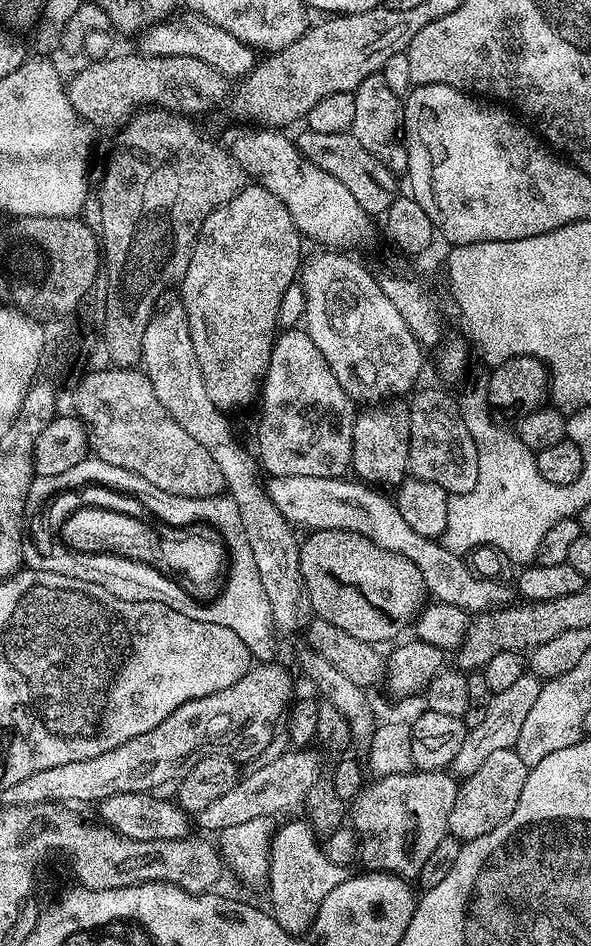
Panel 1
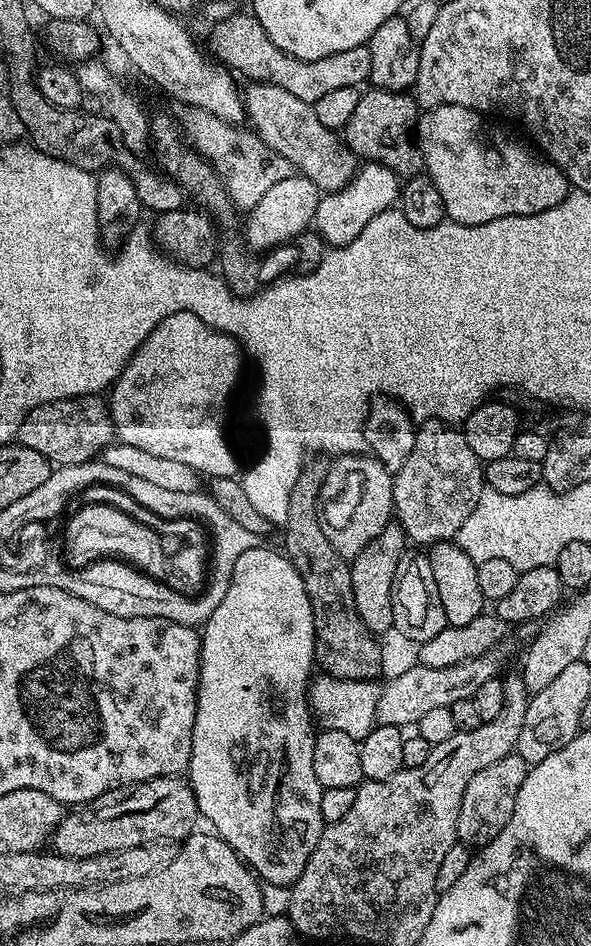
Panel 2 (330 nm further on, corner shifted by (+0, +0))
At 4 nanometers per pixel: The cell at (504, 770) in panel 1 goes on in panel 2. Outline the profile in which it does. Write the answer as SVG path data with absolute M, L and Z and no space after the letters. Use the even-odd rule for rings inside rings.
M515 754L506 758L498 758L491 766L478 770L466 790L462 794L462 806L458 810L458 826L456 839L469 849L479 850L489 844L510 822L510 814L514 814L514 802L518 802L518 790L522 790L522 782L526 782L526 774L530 765L521 756Z

